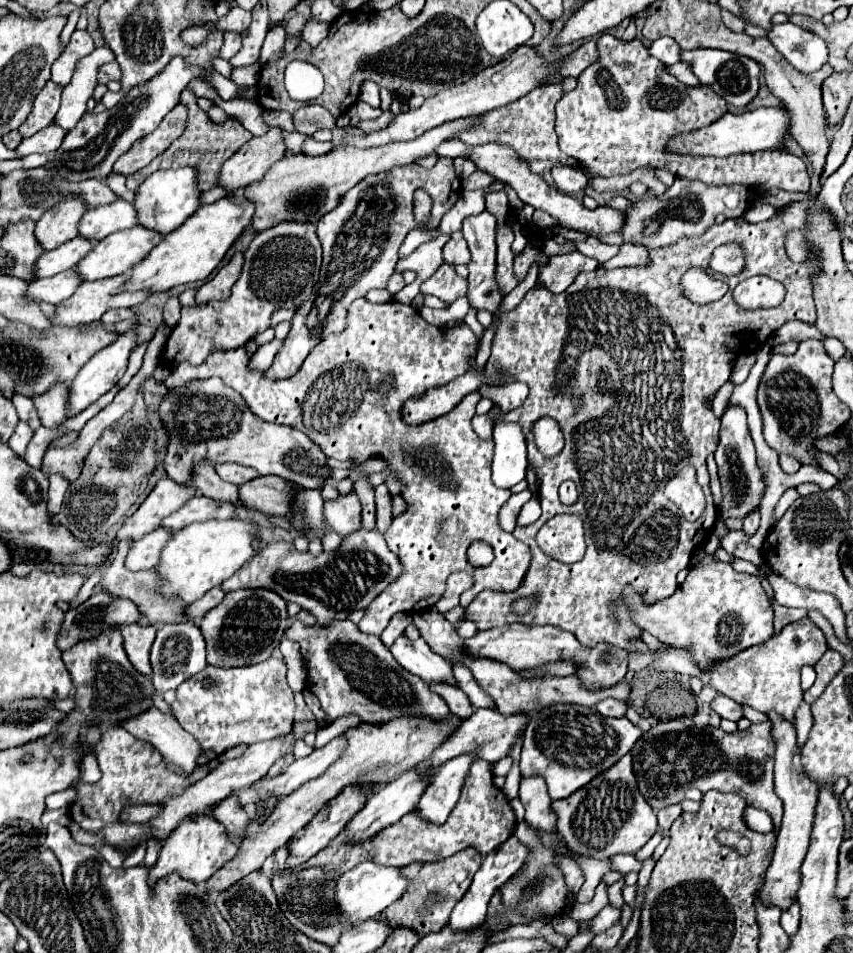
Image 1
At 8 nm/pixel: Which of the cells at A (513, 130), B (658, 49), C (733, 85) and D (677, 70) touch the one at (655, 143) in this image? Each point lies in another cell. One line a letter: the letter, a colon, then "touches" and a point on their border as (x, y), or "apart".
A: touches (555, 123)
B: touches (656, 58)
C: touches (715, 93)
D: touches (680, 81)

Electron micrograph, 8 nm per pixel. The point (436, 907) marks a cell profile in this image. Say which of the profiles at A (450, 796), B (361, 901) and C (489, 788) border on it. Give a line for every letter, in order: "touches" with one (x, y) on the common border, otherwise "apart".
A: apart
B: touches (403, 893)
C: touches (446, 857)

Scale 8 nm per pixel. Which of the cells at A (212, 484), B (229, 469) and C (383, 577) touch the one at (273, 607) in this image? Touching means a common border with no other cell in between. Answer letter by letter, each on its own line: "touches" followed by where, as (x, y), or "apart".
A: apart
B: apart
C: touches (261, 588)

